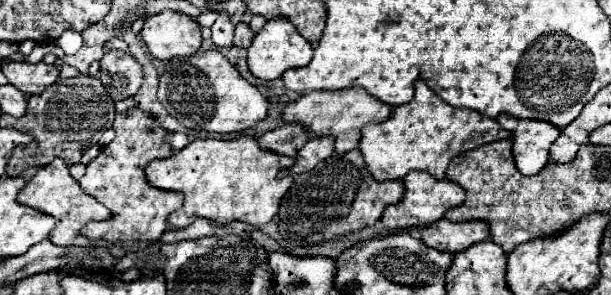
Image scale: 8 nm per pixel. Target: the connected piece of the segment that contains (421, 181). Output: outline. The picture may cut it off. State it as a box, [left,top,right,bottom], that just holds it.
[380,171,466,231]

